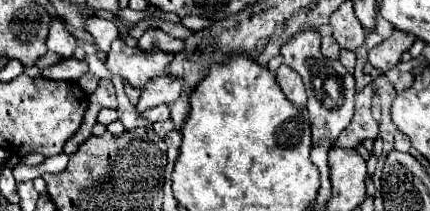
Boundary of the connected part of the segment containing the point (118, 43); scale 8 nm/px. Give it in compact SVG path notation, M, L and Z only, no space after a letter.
M119 37L111 43L105 65L113 75L119 75L133 87L141 89L149 79L163 75L171 61L173 53L163 51L159 45L151 47L151 51L143 51L141 47L129 47Z

